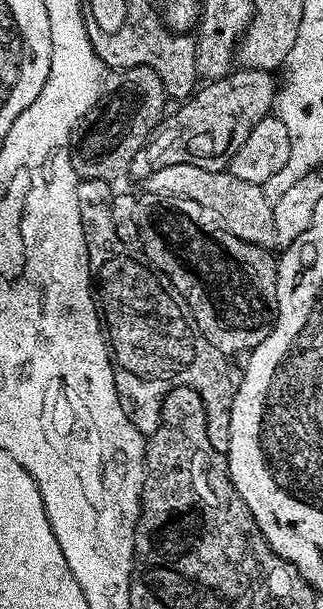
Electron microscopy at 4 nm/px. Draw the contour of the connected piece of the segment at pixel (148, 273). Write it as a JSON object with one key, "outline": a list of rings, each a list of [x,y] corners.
{"outline":[[[79,179],[76,190],[76,203],[80,205],[80,226],[84,230],[84,242],[88,250],[90,278],[96,289],[96,303],[100,309],[100,319],[112,349],[114,365],[114,381],[116,394],[120,398],[120,406],[124,406],[124,414],[128,414],[128,422],[140,430],[140,434],[149,438],[158,428],[162,413],[162,399],[174,388],[188,386],[200,394],[206,411],[208,422],[208,438],[216,450],[226,453],[230,441],[230,419],[232,418],[232,402],[234,401],[235,381],[230,381],[228,358],[216,346],[208,342],[198,332],[191,319],[190,309],[184,298],[170,285],[170,279],[145,259],[133,260],[131,249],[125,248],[116,238],[116,226],[112,222],[112,202],[116,192],[109,180]]]}

